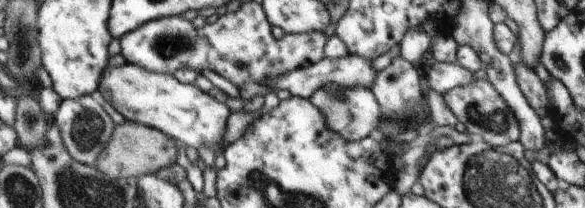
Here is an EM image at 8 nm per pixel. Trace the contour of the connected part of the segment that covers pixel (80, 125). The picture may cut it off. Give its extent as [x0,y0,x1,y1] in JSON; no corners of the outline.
[54,95,117,167]

